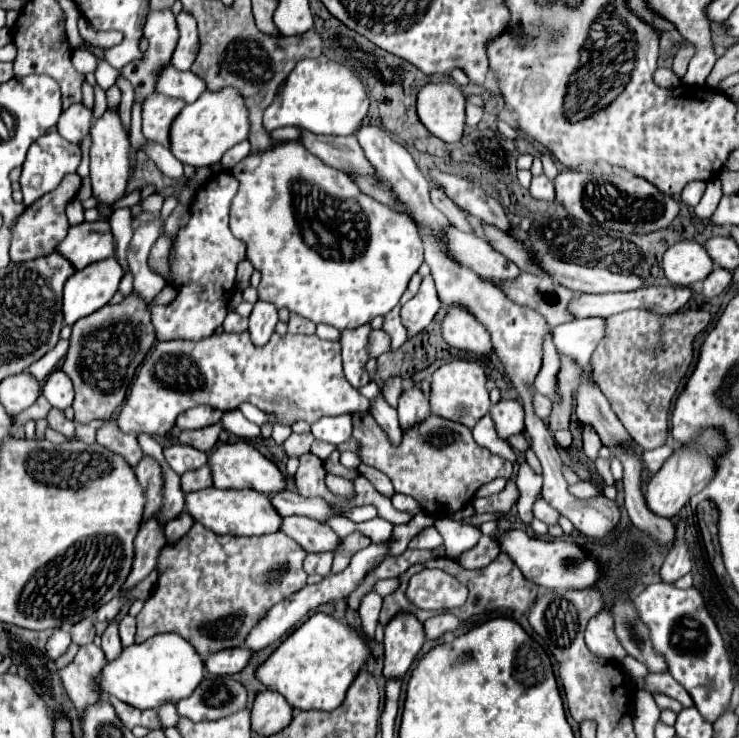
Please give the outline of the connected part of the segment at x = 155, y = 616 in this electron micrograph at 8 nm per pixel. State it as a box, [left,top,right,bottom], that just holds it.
[136,523,308,657]

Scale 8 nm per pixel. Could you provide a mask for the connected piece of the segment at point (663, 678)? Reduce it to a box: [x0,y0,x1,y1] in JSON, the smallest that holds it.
[644,673,692,707]

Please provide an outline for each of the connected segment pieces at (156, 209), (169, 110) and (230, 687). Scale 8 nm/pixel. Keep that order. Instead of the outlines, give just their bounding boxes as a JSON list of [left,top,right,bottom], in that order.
[[142,193,165,214],[142,95,186,149],[178,675,248,721]]

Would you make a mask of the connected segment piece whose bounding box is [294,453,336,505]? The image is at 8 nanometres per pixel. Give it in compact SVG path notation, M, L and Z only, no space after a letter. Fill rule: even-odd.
M304 453L300 457L300 467L294 477L298 493L302 497L322 497L328 505L336 503L336 497L332 497L324 485L324 477L326 477L326 471L322 461L314 453Z

